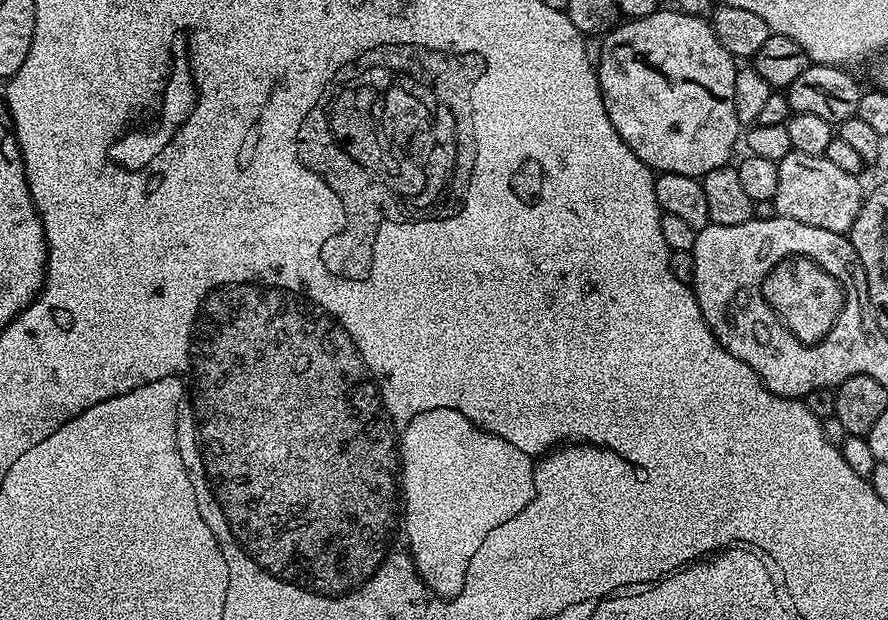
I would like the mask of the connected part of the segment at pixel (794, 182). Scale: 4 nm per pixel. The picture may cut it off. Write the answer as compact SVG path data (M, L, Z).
M801 152L786 154L786 158L778 161L778 190L776 191L776 206L778 216L785 216L794 222L802 222L806 226L818 226L818 230L830 230L841 234L851 233L854 218L858 218L858 210L864 204L866 188L860 185L860 176L846 174L839 166L834 166L827 156L811 156Z

